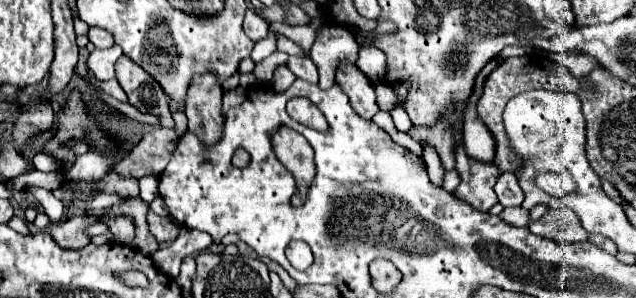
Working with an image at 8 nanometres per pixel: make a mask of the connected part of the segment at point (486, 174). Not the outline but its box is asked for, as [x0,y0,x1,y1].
[453,141,501,211]

